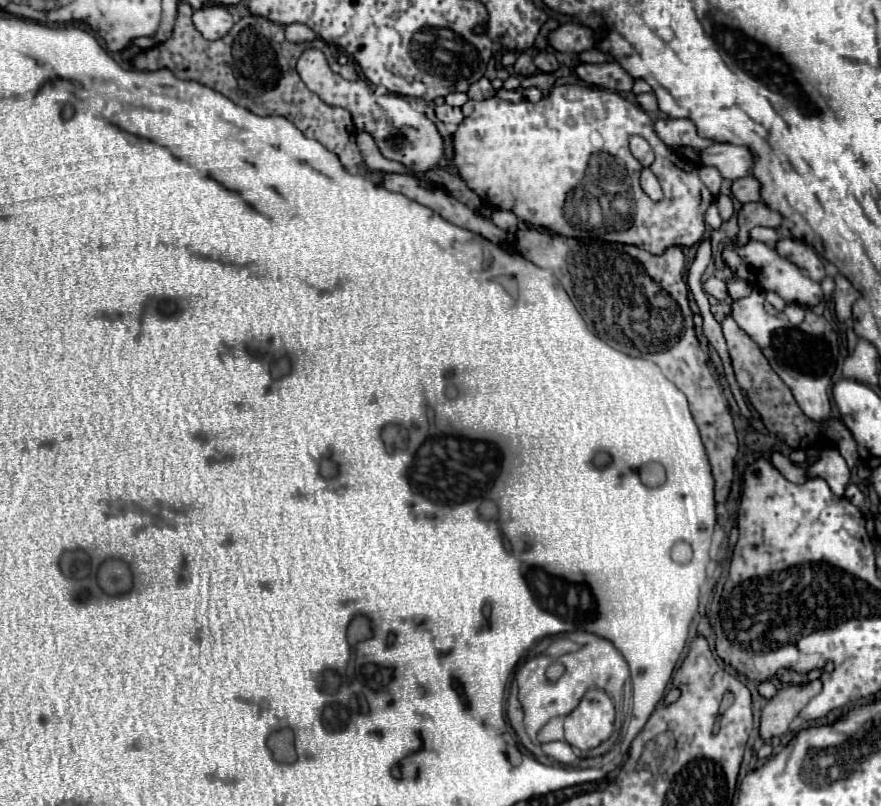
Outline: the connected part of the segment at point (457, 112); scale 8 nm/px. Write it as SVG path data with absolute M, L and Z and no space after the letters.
M439 105L435 107L435 115L439 121L443 123L453 123L453 125L459 125L463 121L463 113L459 107L451 107L451 105Z

